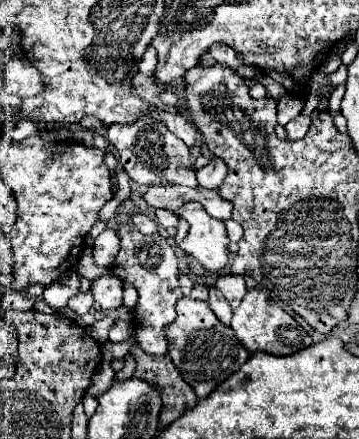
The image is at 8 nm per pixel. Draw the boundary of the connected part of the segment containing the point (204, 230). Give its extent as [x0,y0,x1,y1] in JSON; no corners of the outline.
[177,203,229,275]

